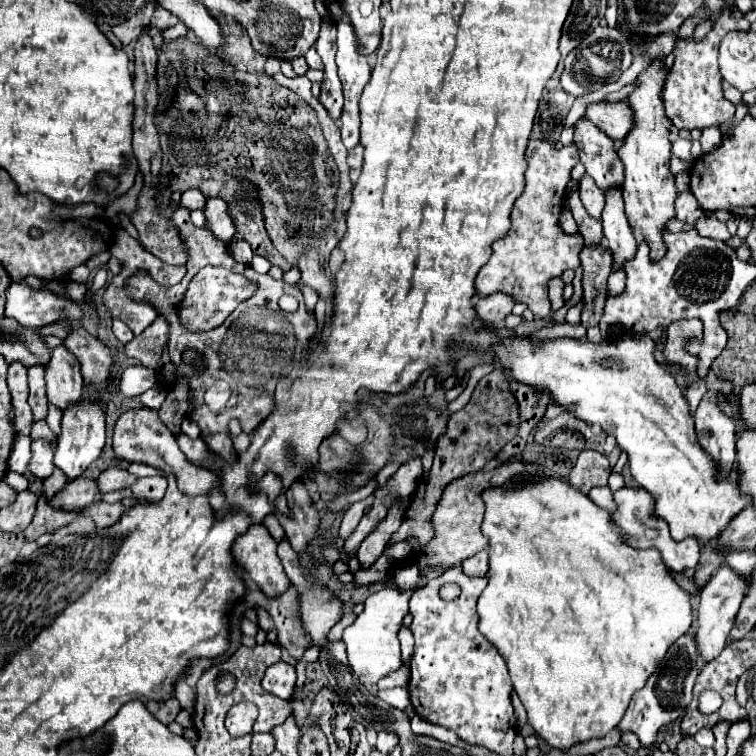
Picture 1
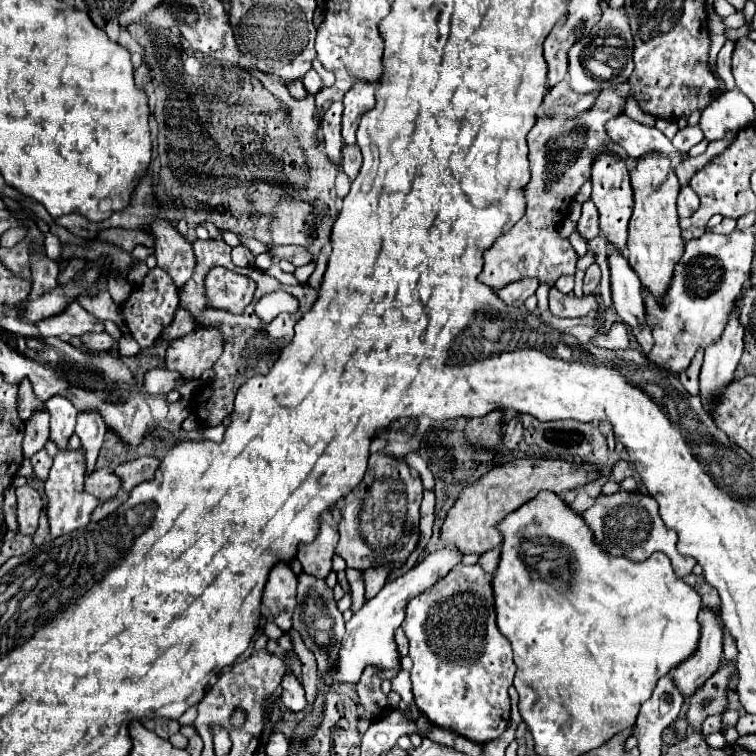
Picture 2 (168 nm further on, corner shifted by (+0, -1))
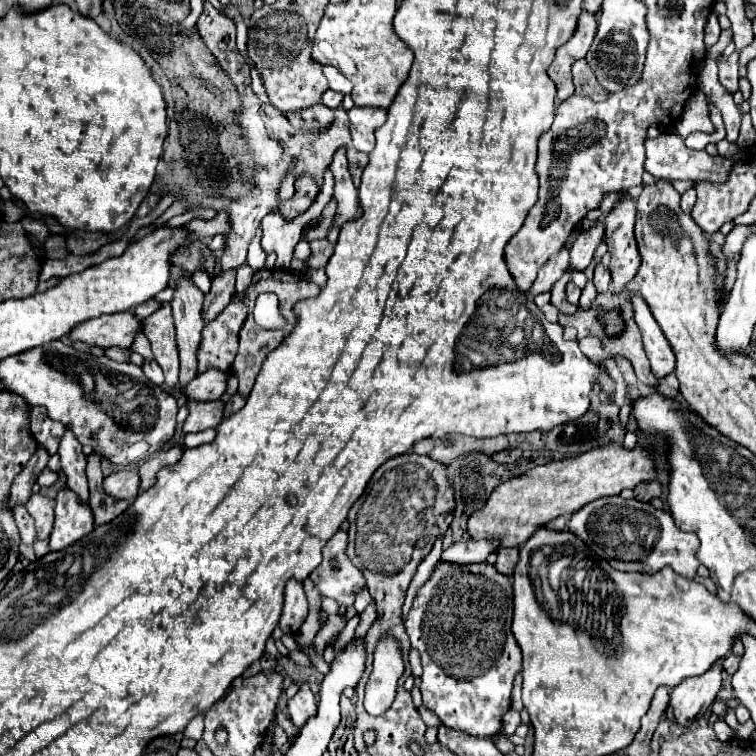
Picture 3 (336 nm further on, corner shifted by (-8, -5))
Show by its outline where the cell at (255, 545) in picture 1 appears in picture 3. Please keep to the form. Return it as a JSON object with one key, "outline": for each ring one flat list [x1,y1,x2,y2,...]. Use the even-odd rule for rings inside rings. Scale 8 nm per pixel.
{"outline":[[288,580,286,584,286,602,284,602,284,612,280,618,280,630,284,634,296,634,306,620,308,614,308,602,306,594,300,582]]}

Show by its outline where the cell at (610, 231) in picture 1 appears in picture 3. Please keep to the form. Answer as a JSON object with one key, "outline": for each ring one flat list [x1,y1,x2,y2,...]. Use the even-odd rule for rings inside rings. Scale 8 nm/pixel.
{"outline":[[634,294,632,304,636,310,636,322,638,322,642,338,644,338,644,350,652,364,652,372,656,378,664,378,674,372,674,352,672,352,670,344,666,342,662,330,658,328,646,302]]}

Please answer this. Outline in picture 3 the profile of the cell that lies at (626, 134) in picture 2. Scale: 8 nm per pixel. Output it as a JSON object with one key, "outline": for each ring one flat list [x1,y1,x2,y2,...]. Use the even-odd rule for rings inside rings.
{"outline":[[660,134,658,138,648,138,646,140,646,172,650,172,656,178,662,180,690,180,694,184,700,182,710,182,710,184,718,184,718,182,726,182,732,166,736,162,748,162,752,158,752,152,746,148,740,148,734,156,724,158,724,156,710,156,706,150,698,152,698,150,690,150,686,148,684,140,678,134]]}

